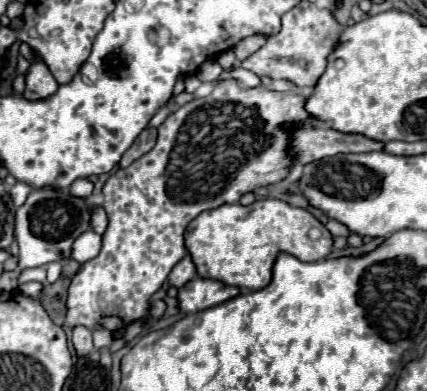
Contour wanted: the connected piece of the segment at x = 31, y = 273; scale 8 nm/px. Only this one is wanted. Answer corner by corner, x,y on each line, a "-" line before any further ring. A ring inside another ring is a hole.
39,266
39,268
29,268
25,270
21,276
19,276
19,282
45,282
45,272
47,272
47,266

